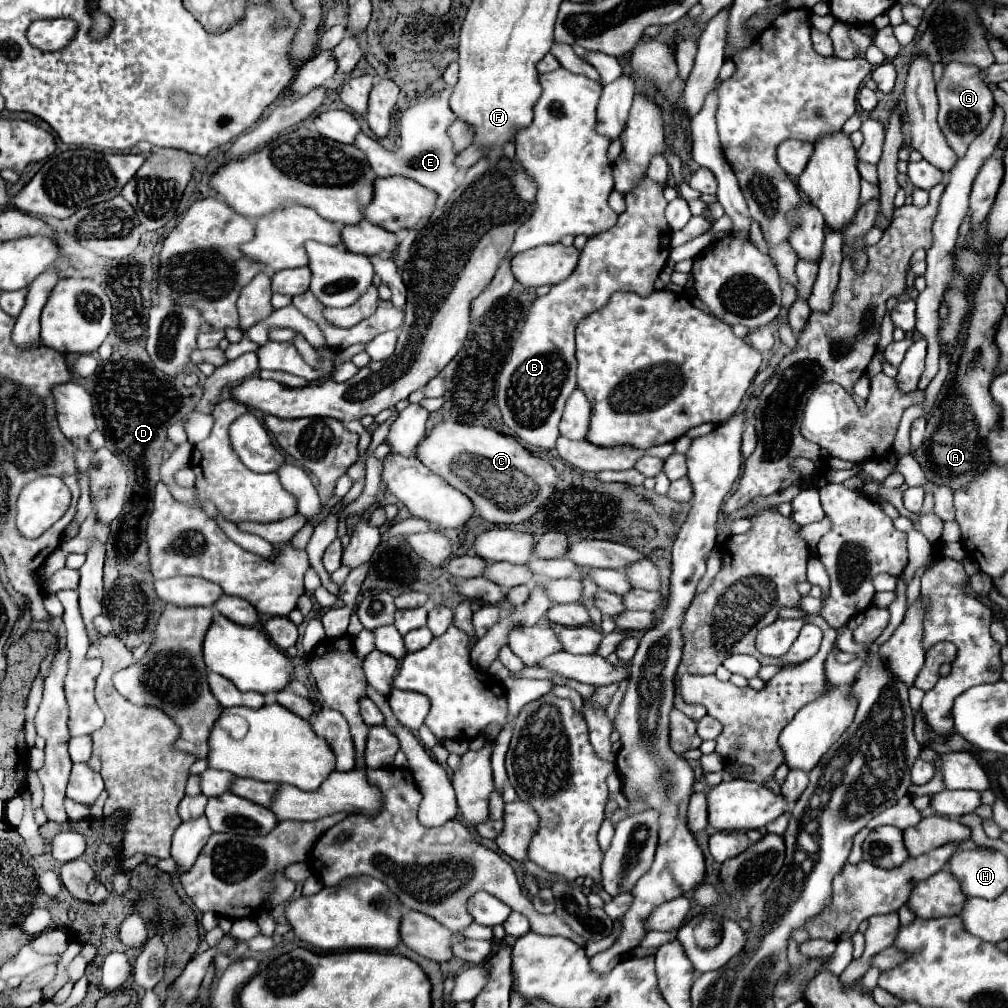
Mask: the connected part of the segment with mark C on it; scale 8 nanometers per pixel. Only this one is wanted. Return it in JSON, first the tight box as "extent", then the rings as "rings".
{"extent":[415,423,559,523],"rings":[[[439,423],[419,443],[415,455],[425,467],[473,499],[479,517],[491,523],[523,523],[545,507],[559,483],[557,469],[529,453],[511,435],[467,423]]]}

